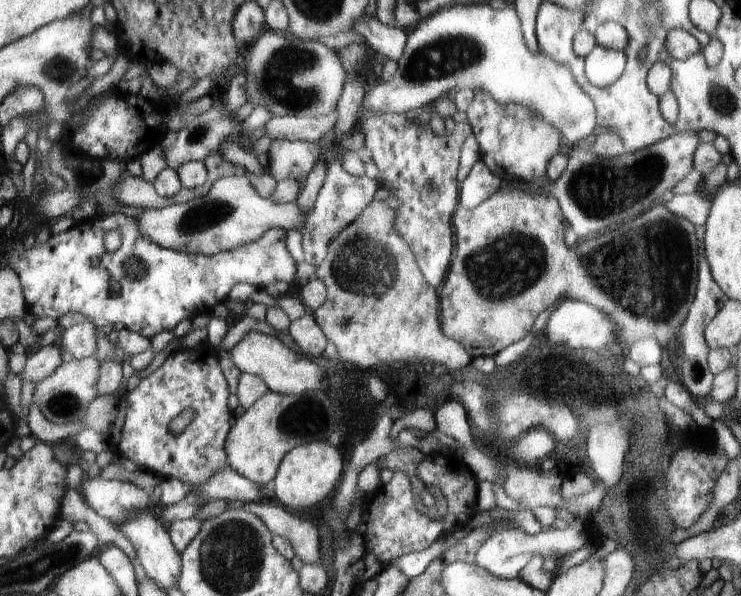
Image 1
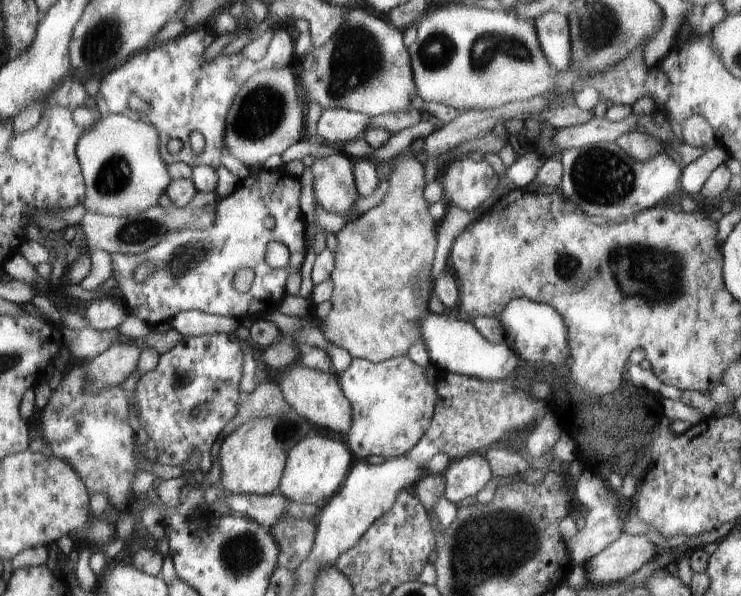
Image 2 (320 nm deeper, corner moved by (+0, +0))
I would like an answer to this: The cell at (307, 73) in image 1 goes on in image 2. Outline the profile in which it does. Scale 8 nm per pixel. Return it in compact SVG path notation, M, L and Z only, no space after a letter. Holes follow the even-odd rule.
M347 8L346 18L338 32L320 48L312 47L303 58L302 73L299 84L301 85L304 106L317 103L323 110L326 108L347 109L366 116L378 116L402 112L411 108L410 102L416 96L414 72L410 66L409 50L402 44L402 32L398 27L376 18L374 14L362 8Z

